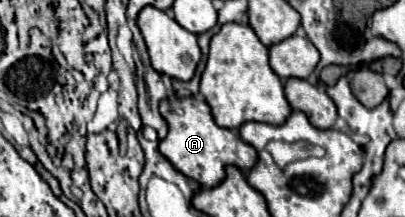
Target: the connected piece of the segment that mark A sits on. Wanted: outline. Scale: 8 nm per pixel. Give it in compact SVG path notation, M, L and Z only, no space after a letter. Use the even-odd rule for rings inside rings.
M180 98L180 100L162 100L160 102L160 114L168 122L168 134L164 140L160 140L160 154L184 176L196 180L202 186L218 186L224 178L224 168L228 164L250 170L256 164L256 150L246 144L238 132L230 128L220 128L208 104L202 98Z

